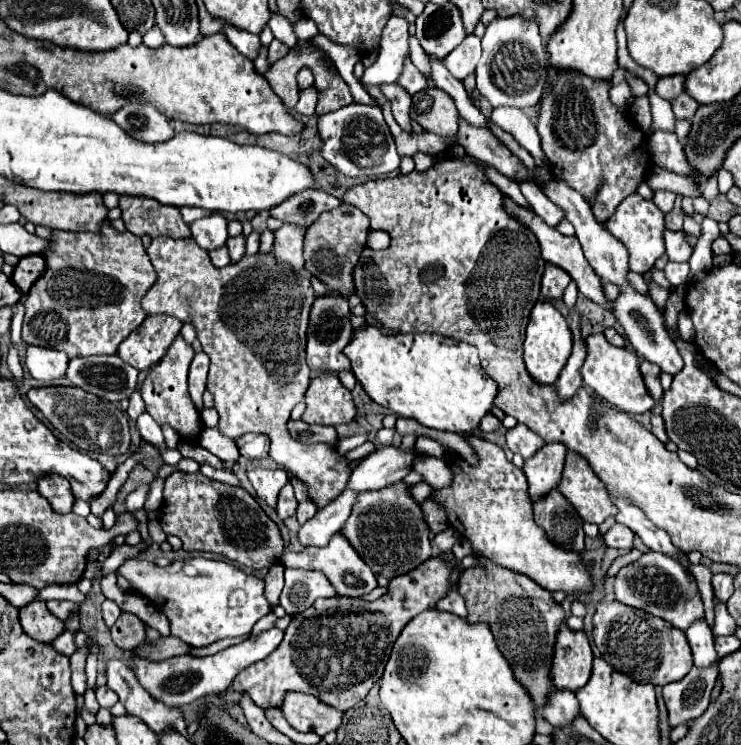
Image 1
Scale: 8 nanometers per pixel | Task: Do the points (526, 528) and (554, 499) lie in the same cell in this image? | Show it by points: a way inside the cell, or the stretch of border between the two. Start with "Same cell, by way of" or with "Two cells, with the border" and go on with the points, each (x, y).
Two cells, with the border (533, 503), (534, 520), (538, 526), (544, 529), (549, 541), (555, 544), (555, 547), (582, 555)

